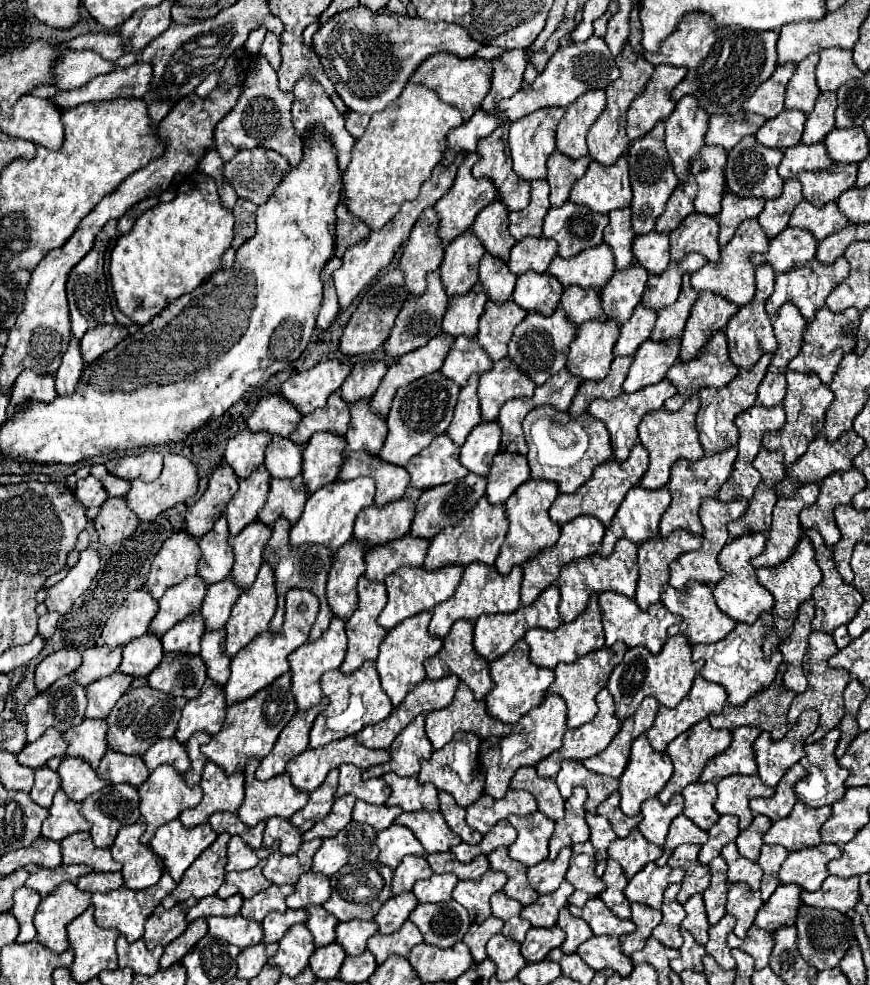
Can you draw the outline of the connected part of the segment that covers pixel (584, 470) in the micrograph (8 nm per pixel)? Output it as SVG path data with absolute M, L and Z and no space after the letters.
M537 407L523 421L525 441L529 447L527 461L531 469L531 479L547 479L559 485L559 493L575 493L587 477L593 475L593 469L613 457L613 449L609 445L609 433L605 425L597 419L581 415L579 419L571 419L569 413L555 411L553 407Z

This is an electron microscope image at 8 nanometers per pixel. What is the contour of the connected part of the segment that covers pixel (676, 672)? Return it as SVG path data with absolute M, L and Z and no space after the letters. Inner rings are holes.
M683 635L669 637L659 655L651 655L643 647L629 649L623 661L613 669L609 683L607 683L607 689L615 701L617 719L619 721L629 719L645 697L655 697L659 705L665 705L665 707L677 707L679 701L689 693L701 665L703 661L691 659L691 647Z

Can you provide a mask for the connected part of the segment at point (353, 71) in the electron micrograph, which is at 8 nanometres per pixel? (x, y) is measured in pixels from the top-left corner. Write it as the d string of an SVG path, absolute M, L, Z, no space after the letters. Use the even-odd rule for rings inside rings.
M359 5L321 25L313 35L313 49L323 63L325 74L335 83L337 95L343 103L351 111L373 115L399 99L405 83L429 55L445 51L459 59L469 59L481 49L481 45L475 43L467 29L459 25L431 23L421 17L403 17L385 7L373 13Z

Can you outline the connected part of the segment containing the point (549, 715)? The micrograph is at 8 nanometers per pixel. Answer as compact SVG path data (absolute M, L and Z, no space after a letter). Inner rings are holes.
M547 695L539 707L531 709L527 715L523 715L519 719L517 725L513 725L511 735L501 737L501 739L489 739L489 741L481 743L479 767L485 775L483 791L487 795L491 795L493 799L501 799L507 793L509 783L519 767L537 765L537 761L541 761L561 749L561 737L565 731L567 731L567 725L565 725L563 699L559 695Z

